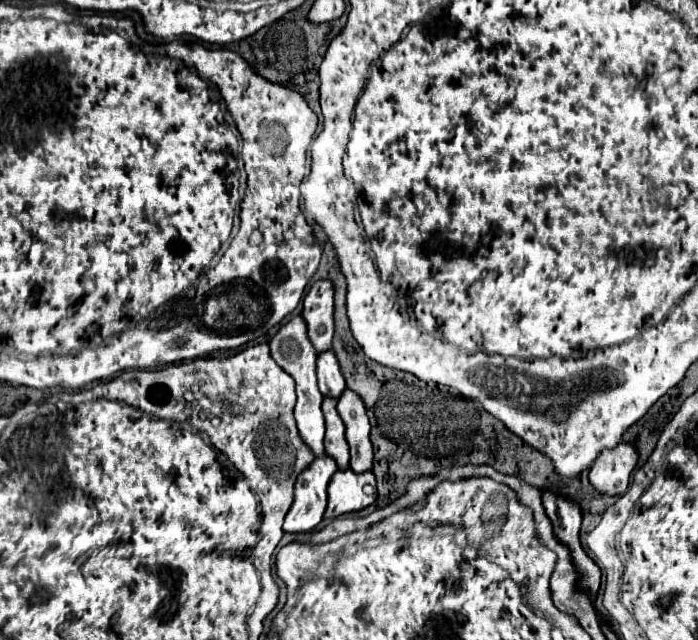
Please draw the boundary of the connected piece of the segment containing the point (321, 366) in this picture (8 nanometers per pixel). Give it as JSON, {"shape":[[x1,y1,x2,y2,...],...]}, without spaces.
{"shape":[[332,350,318,354,318,388,324,396,334,396,334,398,338,398,346,388,344,376,336,362,336,354]]}

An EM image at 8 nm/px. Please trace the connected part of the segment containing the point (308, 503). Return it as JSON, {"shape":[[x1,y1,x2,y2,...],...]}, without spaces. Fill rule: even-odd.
{"shape":[[322,454,322,458,312,460,308,470,300,472,294,484,294,502,284,520,284,532,310,532,324,520,326,486,336,468,336,462]]}

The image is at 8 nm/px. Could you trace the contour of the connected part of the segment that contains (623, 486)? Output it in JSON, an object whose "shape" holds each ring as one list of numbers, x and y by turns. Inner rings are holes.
{"shape":[[622,440,612,450,602,450,600,458,590,468,590,482,604,494,624,494,630,484,630,474,638,464,638,448]]}

